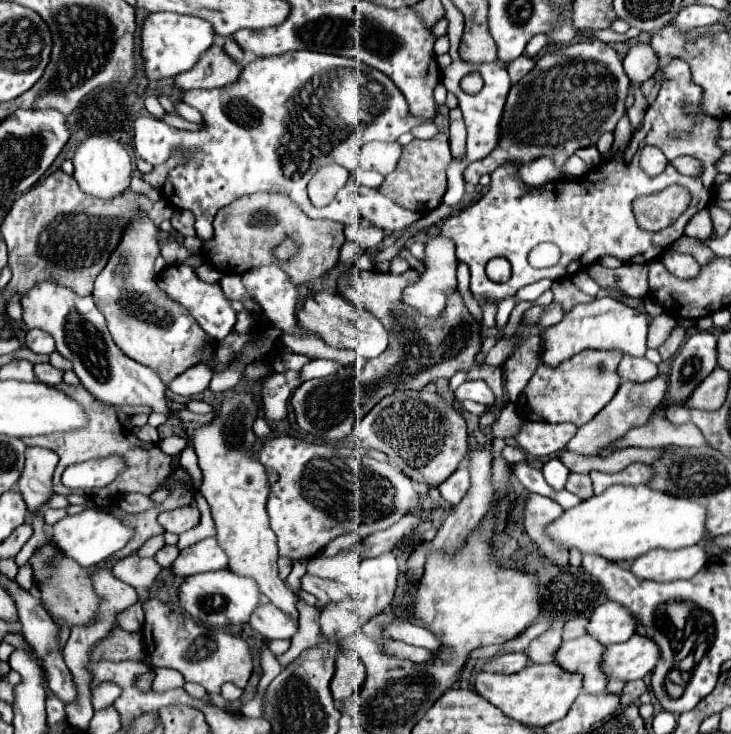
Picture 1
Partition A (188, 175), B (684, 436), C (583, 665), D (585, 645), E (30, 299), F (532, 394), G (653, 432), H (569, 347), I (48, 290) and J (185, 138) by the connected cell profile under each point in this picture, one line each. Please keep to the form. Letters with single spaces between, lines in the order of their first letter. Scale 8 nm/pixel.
A J
B G
C D
E I
F
H

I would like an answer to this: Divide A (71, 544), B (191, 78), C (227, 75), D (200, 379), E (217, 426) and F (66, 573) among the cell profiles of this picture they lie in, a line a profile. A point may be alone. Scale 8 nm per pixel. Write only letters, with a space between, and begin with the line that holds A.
A
B C
D
E
F

